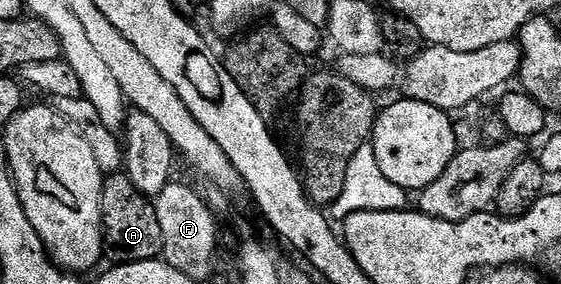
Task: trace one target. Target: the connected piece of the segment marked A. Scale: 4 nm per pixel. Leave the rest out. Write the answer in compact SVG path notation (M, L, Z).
M110 173L102 180L102 238L104 240L104 255L115 264L135 263L159 258L162 254L162 234L160 233L160 217L156 217L153 202L147 196L141 195L132 185L125 173Z

